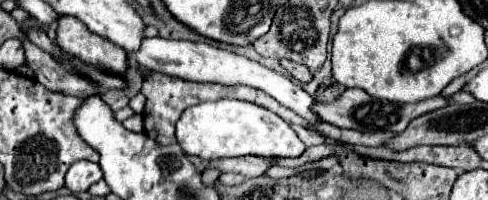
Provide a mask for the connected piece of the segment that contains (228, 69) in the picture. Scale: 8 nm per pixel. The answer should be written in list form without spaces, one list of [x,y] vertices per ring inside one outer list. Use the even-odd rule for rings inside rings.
[[[144,38],[140,48],[130,52],[130,56],[146,70],[154,70],[154,72],[162,72],[168,76],[178,76],[184,80],[194,80],[194,82],[220,82],[220,84],[248,84],[254,88],[264,90],[266,94],[274,96],[282,106],[290,108],[292,112],[296,112],[298,116],[302,116],[310,126],[320,124],[322,118],[312,110],[316,100],[302,90],[302,86],[290,82],[288,78],[284,78],[282,74],[264,68],[258,62],[252,62],[244,56],[238,56],[234,52],[204,44],[204,42],[184,42],[184,40],[168,40],[168,38]]]

